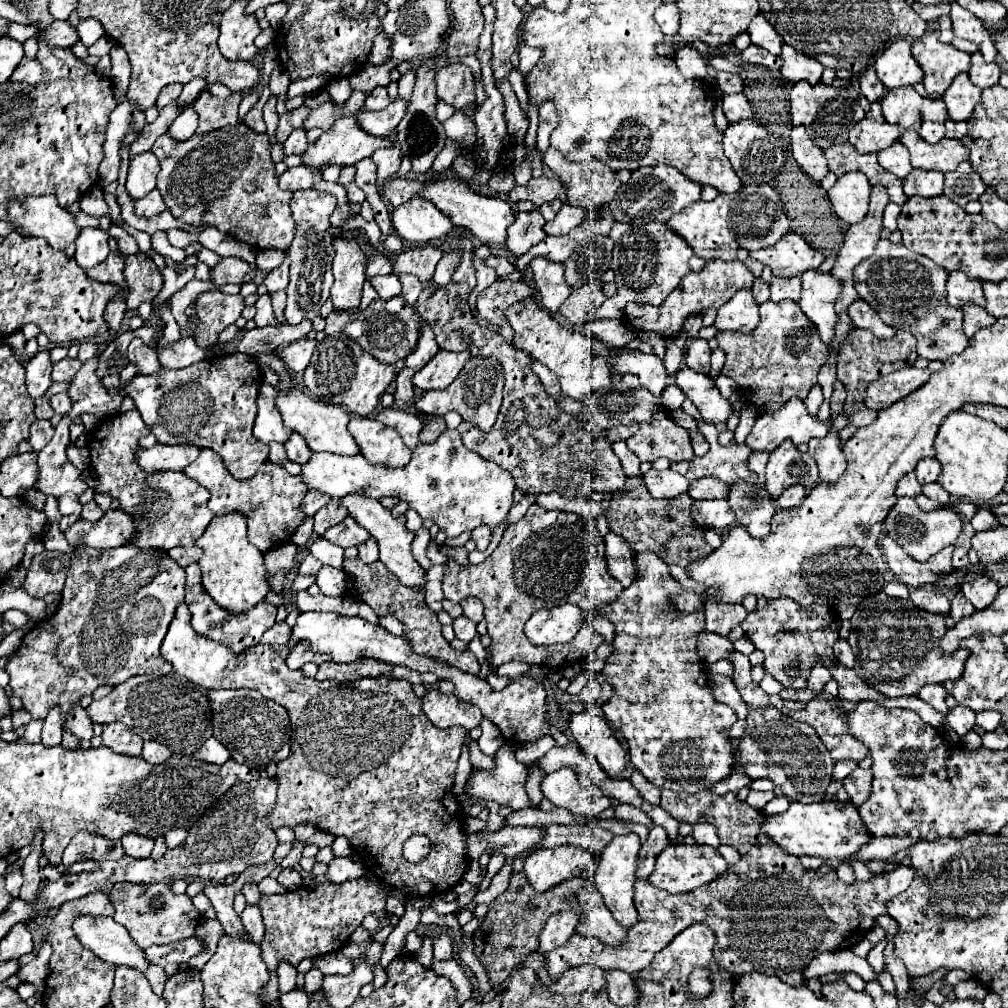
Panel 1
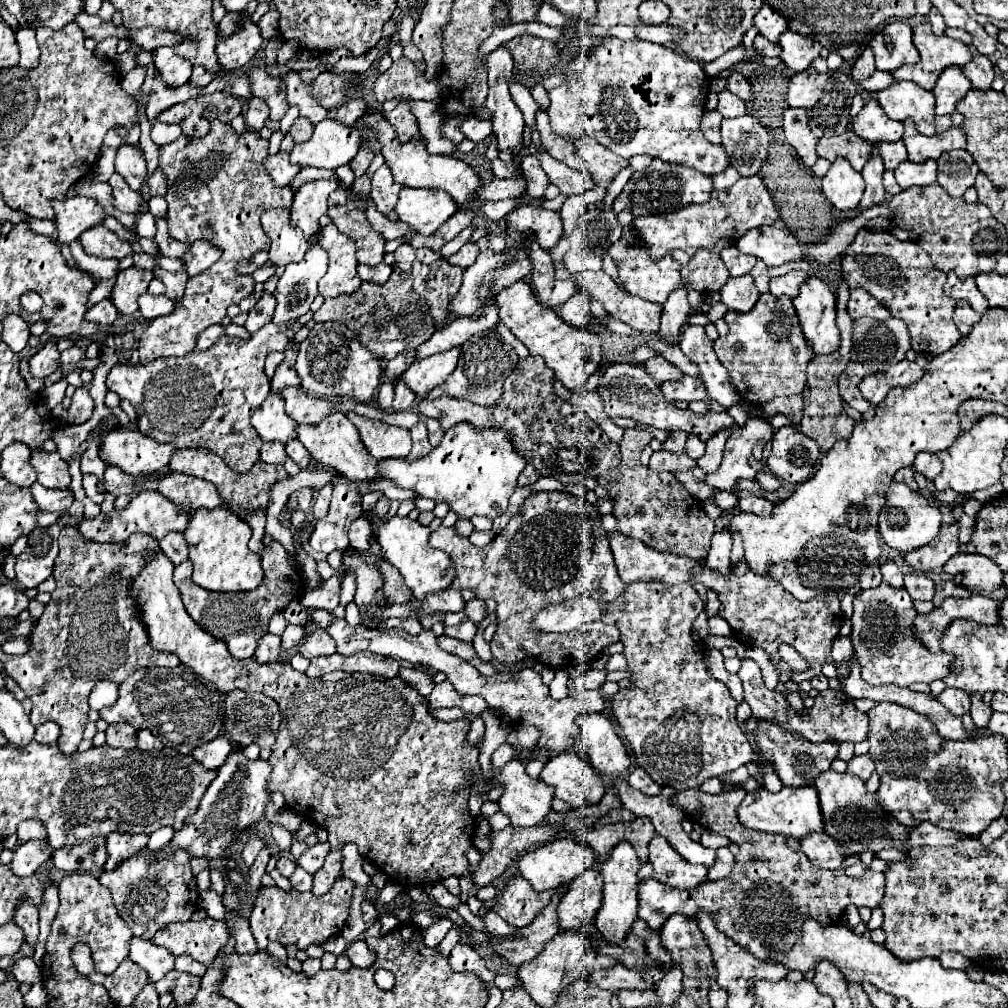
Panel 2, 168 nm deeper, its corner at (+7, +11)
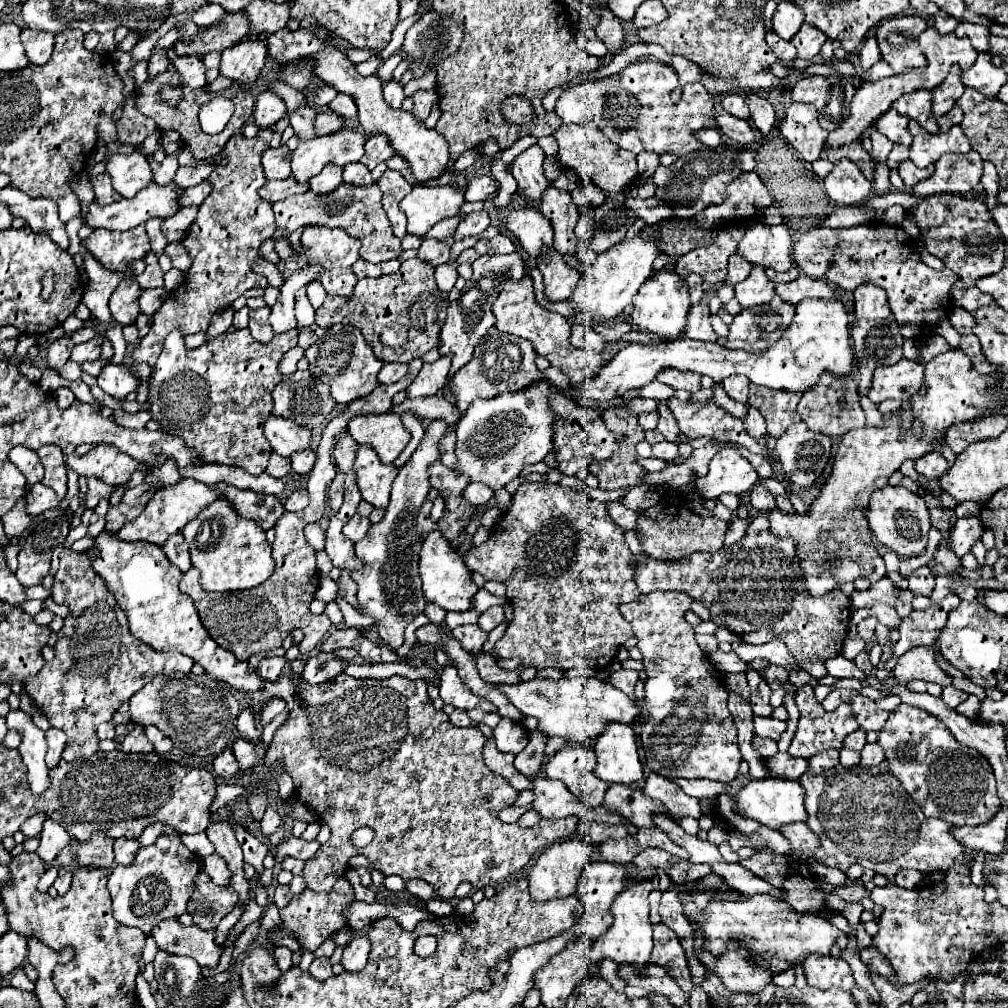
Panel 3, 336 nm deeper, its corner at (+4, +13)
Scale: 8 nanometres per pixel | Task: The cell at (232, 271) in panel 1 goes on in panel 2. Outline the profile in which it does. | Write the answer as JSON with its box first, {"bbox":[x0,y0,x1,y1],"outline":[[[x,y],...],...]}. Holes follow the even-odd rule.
{"bbox":[182,239,222,275],"outline":[[[198,239],[192,243],[192,249],[182,257],[186,263],[186,273],[188,275],[198,275],[206,269],[210,269],[218,259],[222,257],[222,249],[212,245],[210,241]]]}

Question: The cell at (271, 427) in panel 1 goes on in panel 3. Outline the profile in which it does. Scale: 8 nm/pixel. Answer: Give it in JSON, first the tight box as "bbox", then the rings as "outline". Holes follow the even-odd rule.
{"bbox":[265,415,311,457],"outline":[[[271,415],[271,419],[267,419],[265,423],[265,437],[271,443],[273,451],[283,457],[291,457],[297,451],[305,451],[311,443],[311,431],[299,427],[291,419],[275,415]]]}

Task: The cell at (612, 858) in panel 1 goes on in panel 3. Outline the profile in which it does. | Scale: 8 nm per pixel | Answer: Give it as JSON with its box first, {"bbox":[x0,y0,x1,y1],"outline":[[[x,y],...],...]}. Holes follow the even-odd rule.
{"bbox":[587,881,653,969],"outline":[[[639,881],[635,883],[635,887],[627,887],[623,893],[619,893],[615,897],[615,903],[611,905],[613,911],[613,925],[609,927],[609,931],[599,937],[591,951],[587,953],[587,961],[589,965],[599,965],[603,959],[611,959],[613,963],[617,963],[619,967],[623,965],[631,965],[635,969],[645,969],[651,961],[651,949],[653,949],[653,923],[649,921],[649,893],[653,889],[651,881]]]}

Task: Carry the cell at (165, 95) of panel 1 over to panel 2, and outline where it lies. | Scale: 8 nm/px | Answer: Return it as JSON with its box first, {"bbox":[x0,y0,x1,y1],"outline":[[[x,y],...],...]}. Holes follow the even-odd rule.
{"bbox":[154,47,192,87],"outline":[[[158,47],[154,51],[154,63],[168,87],[180,87],[188,83],[192,75],[192,65],[186,59],[178,57],[170,47]]]}

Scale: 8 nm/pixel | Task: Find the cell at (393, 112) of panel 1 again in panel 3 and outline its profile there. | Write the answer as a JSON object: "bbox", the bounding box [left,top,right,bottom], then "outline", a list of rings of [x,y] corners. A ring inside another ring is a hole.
{"bbox":[329,93,357,121],"outline":[[[337,93],[337,97],[329,103],[329,109],[337,115],[343,115],[347,121],[355,119],[357,117],[357,111],[355,111],[355,103],[351,99],[351,95],[347,93]]]}

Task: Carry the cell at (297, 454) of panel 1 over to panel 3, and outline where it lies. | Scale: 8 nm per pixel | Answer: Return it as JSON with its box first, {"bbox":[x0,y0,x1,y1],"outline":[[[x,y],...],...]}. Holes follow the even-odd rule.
{"bbox":[291,449,315,475],"outline":[[[313,449],[299,451],[299,453],[295,453],[295,455],[291,457],[293,471],[295,471],[295,473],[301,473],[301,475],[309,475],[313,463],[315,463],[315,451],[313,451]]]}

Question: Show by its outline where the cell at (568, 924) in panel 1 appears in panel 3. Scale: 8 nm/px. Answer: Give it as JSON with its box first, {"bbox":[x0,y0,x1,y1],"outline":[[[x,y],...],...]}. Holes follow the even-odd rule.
{"bbox":[577,861,627,909],"outline":[[[595,861],[583,869],[577,895],[585,909],[609,909],[617,893],[623,889],[627,869],[619,863]]]}

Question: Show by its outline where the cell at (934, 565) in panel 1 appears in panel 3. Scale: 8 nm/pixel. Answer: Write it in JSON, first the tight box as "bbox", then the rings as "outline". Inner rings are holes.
{"bbox":[947,515,985,557],"outline":[[[979,515],[961,517],[961,519],[955,521],[953,533],[951,533],[951,539],[949,539],[947,545],[951,547],[951,551],[955,551],[957,557],[963,557],[981,539],[983,531],[985,531],[985,527],[981,525]]]}

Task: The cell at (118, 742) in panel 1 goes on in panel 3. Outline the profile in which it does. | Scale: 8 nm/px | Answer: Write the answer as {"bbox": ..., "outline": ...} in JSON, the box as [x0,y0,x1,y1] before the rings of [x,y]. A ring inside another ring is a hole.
{"bbox":[121,727,153,753],"outline":[[[135,727],[127,737],[125,741],[121,743],[121,749],[125,753],[151,753],[153,751],[153,745],[147,741],[147,737],[143,735],[143,727]]]}

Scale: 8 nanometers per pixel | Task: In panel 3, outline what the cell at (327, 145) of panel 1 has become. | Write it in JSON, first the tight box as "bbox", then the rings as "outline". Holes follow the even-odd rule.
{"bbox":[293,129,369,183],"outline":[[[345,129],[337,131],[335,135],[301,141],[299,147],[293,151],[293,177],[299,183],[307,183],[311,177],[319,175],[329,163],[345,167],[347,163],[359,161],[367,139],[369,137],[359,131]]]}

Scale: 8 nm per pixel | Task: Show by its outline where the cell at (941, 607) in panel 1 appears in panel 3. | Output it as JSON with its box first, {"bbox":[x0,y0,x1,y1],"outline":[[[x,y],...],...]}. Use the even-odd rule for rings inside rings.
{"bbox":[907,567,933,597],"outline":[[[919,567],[907,581],[909,581],[909,591],[913,595],[929,597],[933,591],[933,571],[929,567]]]}

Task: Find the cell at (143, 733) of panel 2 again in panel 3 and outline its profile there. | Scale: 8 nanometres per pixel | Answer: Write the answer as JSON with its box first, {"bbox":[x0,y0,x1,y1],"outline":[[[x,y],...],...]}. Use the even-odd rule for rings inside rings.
{"bbox":[145,725,173,753],"outline":[[[147,725],[147,727],[145,727],[145,735],[147,735],[147,739],[155,745],[155,751],[157,751],[157,753],[167,753],[167,751],[173,749],[171,739],[169,739],[167,735],[163,735],[155,725]]]}

